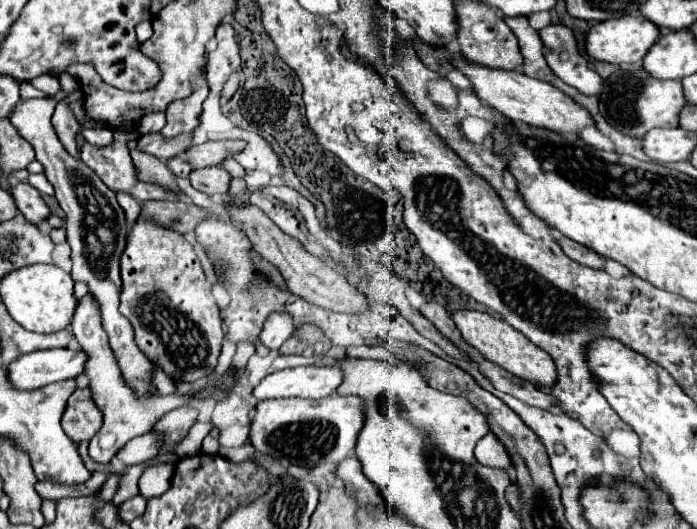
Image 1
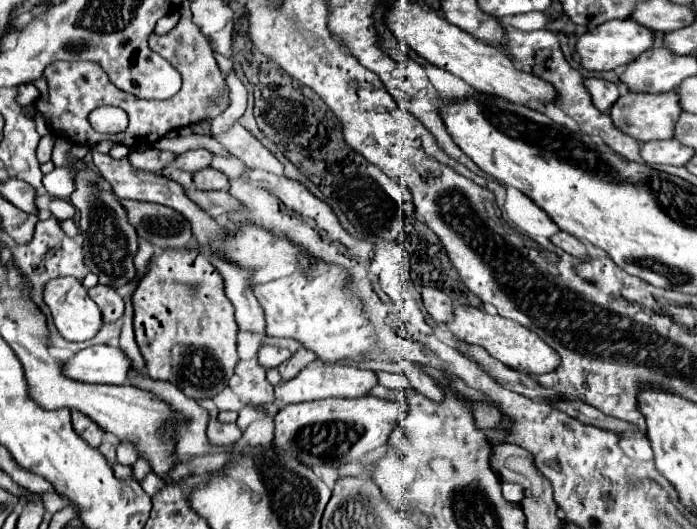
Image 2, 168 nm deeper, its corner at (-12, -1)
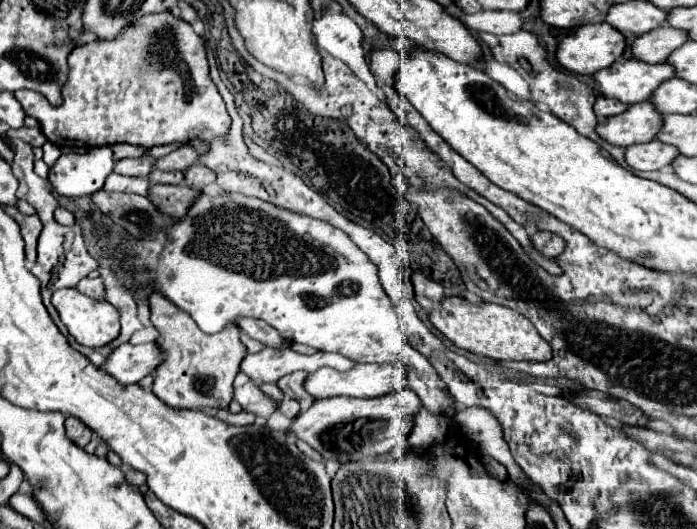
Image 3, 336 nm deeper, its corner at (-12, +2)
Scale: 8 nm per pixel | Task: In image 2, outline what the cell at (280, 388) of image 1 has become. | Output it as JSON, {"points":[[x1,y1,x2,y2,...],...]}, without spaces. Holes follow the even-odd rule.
{"points":[[310,365,304,371,300,371,294,379,282,381,280,385,274,387,276,399,282,405,290,403,304,403,304,401,314,401,314,399,326,399,326,397,366,397,372,387,376,387,378,377,374,371,366,369,356,369,356,367,328,367,328,365]]}

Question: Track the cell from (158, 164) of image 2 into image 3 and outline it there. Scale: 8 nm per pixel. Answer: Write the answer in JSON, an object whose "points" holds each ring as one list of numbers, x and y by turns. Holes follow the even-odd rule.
{"points":[[144,156,144,158,124,158,124,160,118,160,114,170,118,174,124,174,124,176,148,176,152,166,154,166,156,158,154,156]]}

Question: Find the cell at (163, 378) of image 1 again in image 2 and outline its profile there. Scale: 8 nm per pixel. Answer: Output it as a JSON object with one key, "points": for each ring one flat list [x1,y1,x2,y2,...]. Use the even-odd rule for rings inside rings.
{"points":[[198,399,197,402,210,413,206,435,212,445,234,445,242,437,242,431,236,423,220,423,218,421,218,407,214,405,212,399]]}

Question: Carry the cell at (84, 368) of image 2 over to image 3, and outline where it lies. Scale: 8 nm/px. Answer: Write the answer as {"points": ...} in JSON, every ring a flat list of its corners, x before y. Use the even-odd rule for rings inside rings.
{"points":[[154,342,150,344,122,344,106,356,100,370,116,378,120,384,134,384,140,382,146,374,150,374,162,360,160,350]]}

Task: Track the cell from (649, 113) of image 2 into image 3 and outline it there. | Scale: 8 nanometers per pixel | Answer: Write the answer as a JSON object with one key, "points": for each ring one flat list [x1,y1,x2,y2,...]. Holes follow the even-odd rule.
{"points":[[646,100,630,104,626,112,608,116,604,118,604,122,600,120,596,132,610,144,626,148,632,144,650,142,660,132,660,126,662,126,662,114,650,100]]}

